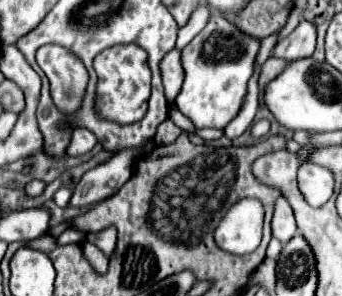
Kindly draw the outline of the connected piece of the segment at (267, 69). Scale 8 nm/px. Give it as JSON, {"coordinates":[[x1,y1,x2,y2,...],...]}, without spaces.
{"coordinates":[[269,57,269,59,265,61,265,65,263,65,263,69,261,69,261,75,259,75,259,89,261,89,267,81,271,81,273,77,277,77,287,63,289,63,289,61,285,61,285,59]]}

